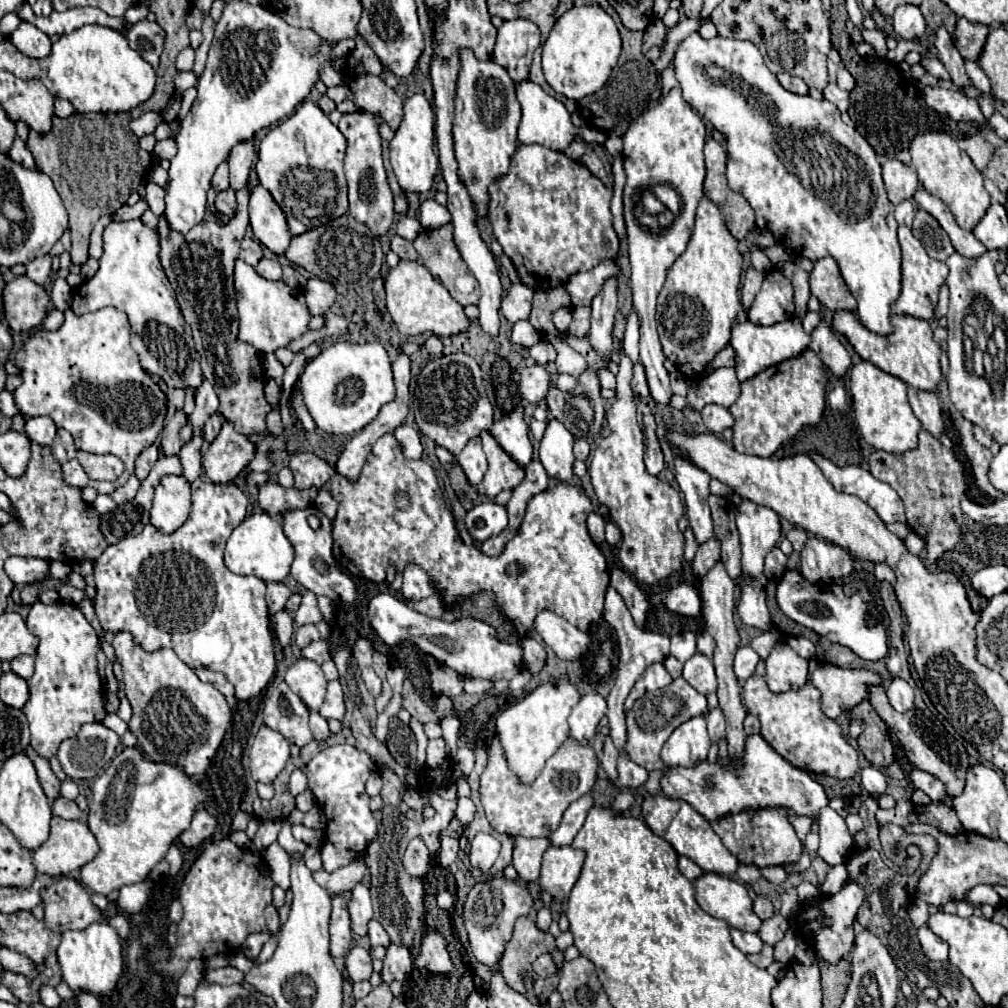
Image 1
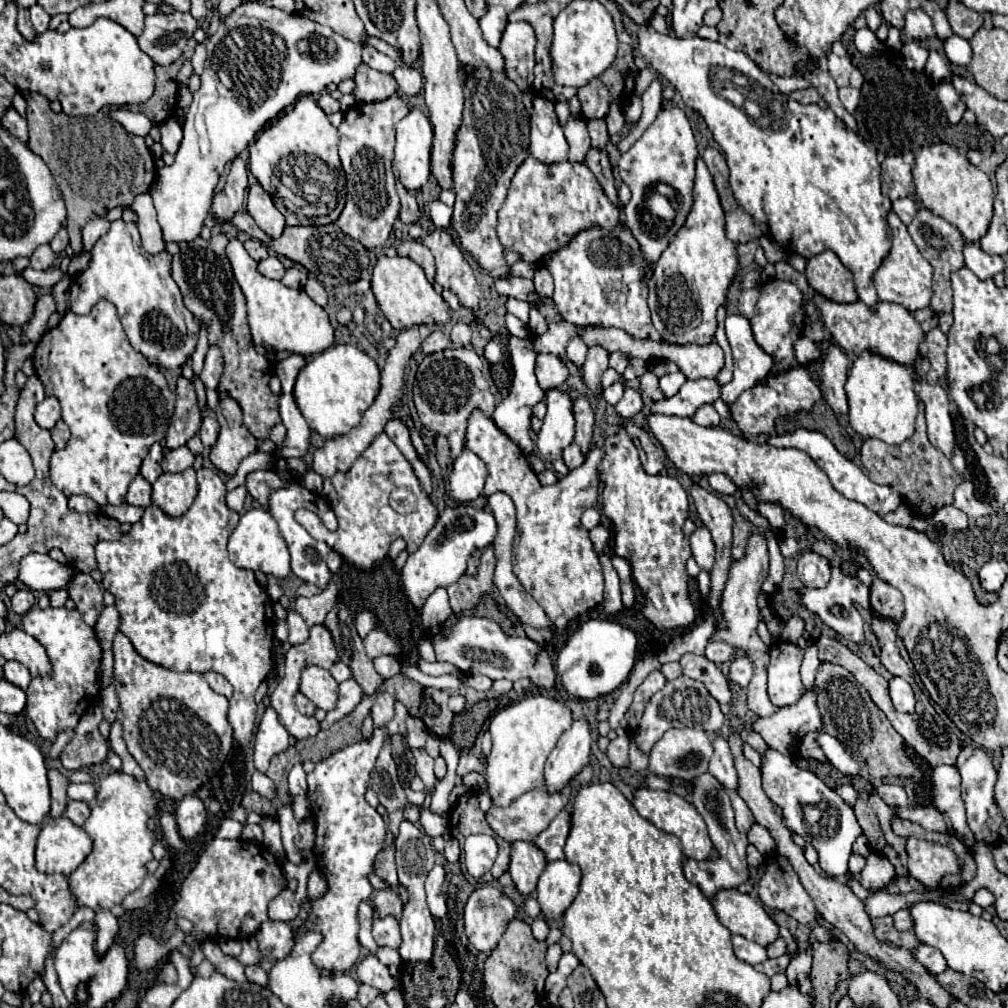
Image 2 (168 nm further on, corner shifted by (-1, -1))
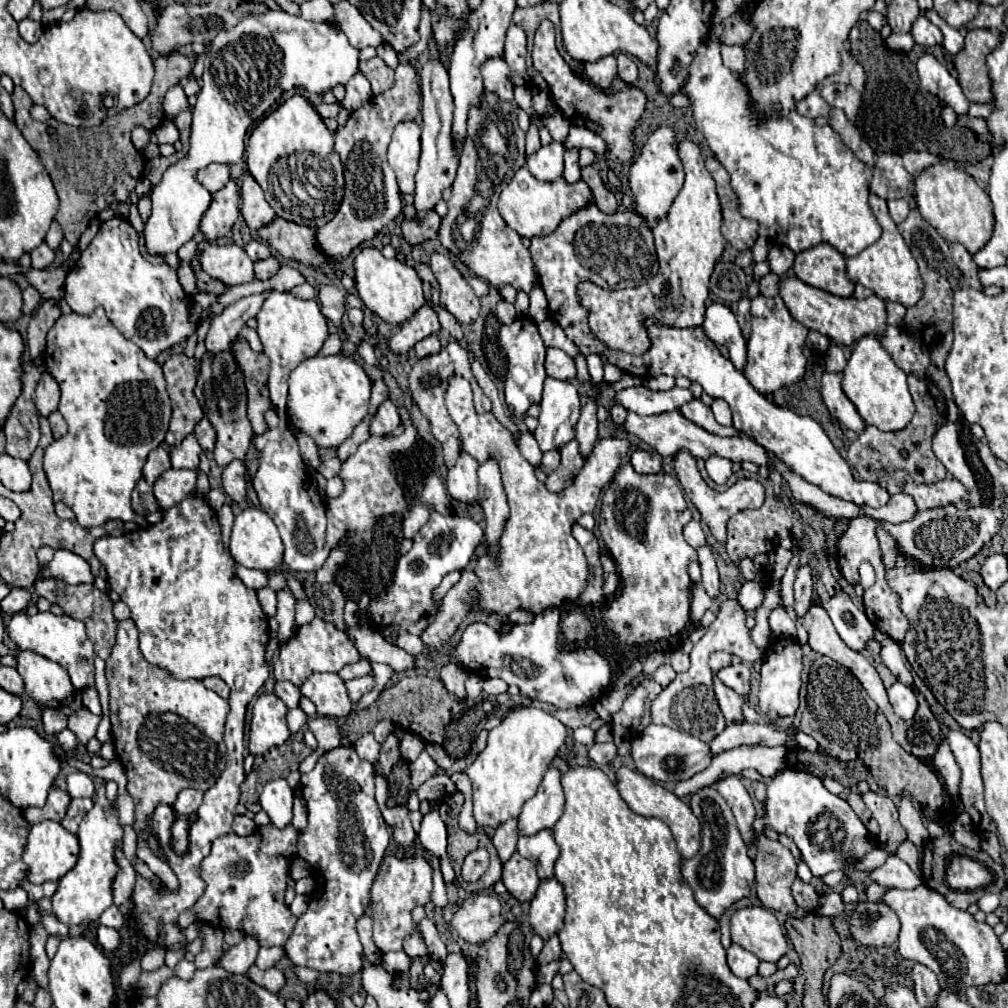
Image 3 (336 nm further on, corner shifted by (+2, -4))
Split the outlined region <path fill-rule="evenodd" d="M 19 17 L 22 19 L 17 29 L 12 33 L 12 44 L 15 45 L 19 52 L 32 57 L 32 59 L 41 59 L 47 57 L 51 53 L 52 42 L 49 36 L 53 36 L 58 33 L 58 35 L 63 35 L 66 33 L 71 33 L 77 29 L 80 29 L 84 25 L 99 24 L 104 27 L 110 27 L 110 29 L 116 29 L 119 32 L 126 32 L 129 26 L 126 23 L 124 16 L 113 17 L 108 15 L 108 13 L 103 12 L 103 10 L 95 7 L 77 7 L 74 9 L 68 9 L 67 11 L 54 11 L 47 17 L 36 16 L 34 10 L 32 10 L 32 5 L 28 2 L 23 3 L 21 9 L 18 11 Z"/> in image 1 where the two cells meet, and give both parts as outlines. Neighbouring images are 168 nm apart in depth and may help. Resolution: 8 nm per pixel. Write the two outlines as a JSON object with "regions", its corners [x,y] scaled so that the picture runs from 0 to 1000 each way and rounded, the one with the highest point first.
{"regions":[[[[28,2],[23,3],[18,11],[19,17],[27,21],[39,30],[45,32],[47,36],[63,35],[79,29],[83,25],[98,24],[118,32],[125,32],[128,26],[123,16],[112,17],[102,10],[94,7],[76,7],[66,11],[54,11],[47,17],[36,16],[32,5]]],[[[21,20],[17,29],[12,33],[12,44],[19,49],[19,52],[32,59],[41,59],[51,53],[52,42],[49,38],[35,25]]]]}

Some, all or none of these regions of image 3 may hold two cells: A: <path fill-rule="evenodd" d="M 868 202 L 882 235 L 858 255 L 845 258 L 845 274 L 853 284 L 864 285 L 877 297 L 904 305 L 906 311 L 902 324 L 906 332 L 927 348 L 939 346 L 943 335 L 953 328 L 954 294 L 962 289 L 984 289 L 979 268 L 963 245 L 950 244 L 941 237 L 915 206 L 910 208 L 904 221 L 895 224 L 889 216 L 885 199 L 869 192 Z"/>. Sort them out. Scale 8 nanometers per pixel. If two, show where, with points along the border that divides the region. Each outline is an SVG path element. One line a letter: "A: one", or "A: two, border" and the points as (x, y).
A: two, border (897, 224), (897, 230), (915, 261), (923, 282), (921, 296), (915, 304), (906, 308)

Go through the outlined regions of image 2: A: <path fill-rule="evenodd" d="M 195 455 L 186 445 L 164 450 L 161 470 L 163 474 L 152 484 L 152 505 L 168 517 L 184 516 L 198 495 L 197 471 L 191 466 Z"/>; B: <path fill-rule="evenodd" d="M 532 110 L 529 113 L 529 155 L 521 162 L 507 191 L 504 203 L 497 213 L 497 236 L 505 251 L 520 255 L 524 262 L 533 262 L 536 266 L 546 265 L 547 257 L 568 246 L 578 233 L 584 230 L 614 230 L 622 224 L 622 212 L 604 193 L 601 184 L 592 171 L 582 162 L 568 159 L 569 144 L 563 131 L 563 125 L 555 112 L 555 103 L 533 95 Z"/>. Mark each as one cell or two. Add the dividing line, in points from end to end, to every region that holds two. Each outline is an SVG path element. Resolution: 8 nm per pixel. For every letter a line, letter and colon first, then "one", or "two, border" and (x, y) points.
A: two, border (190, 467), (177, 472), (168, 471), (163, 473)
B: two, border (529, 155), (533, 155), (537, 159), (546, 162), (566, 160)

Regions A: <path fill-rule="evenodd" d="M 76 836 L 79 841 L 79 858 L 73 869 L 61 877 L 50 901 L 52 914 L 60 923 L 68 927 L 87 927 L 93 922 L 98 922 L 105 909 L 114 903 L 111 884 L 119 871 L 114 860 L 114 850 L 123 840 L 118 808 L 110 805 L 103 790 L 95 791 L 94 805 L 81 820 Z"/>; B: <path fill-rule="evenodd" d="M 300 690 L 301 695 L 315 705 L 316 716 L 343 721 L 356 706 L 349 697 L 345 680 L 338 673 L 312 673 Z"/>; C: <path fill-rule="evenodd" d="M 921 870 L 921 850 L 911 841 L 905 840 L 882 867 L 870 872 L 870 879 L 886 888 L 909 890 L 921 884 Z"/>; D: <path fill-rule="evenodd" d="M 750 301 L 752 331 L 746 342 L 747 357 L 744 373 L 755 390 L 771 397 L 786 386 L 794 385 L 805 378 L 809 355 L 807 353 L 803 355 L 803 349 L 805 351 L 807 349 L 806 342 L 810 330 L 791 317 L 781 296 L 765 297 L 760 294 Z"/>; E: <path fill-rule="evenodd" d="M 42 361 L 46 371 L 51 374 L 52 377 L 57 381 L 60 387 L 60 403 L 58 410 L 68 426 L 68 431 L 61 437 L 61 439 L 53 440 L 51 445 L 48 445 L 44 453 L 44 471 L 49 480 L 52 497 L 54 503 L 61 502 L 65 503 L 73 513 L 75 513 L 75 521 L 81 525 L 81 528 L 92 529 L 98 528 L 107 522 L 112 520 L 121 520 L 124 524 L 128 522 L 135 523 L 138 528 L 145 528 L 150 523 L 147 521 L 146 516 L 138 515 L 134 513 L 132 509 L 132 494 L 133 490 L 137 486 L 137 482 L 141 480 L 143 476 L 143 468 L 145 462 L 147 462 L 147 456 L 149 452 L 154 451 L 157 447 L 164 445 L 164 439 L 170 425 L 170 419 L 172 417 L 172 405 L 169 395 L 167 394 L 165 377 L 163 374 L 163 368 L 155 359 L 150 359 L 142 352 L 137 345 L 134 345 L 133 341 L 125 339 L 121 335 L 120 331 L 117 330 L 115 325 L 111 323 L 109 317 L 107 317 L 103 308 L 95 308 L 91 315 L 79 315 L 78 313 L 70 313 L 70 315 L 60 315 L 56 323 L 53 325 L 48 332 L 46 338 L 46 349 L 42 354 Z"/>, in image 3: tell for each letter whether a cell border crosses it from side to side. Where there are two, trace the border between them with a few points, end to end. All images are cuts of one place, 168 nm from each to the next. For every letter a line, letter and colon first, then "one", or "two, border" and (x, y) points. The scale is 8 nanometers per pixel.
A: one
B: one
C: two, border (895, 855), (907, 865), (919, 875)
D: one
E: one

